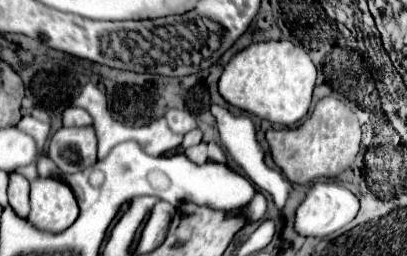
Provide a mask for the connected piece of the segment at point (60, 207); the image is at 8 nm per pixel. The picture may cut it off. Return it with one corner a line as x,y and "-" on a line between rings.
34,179
30,185
32,211
28,221
48,233
62,233
78,219
78,203
60,179

